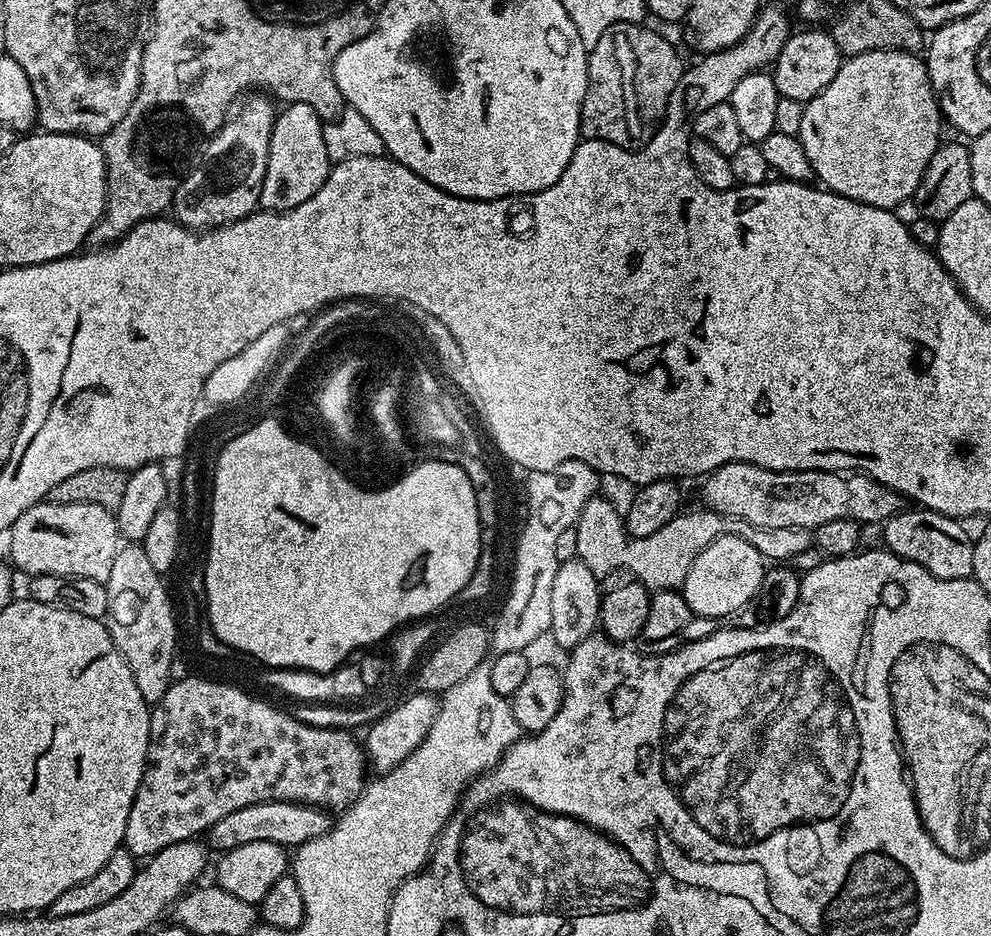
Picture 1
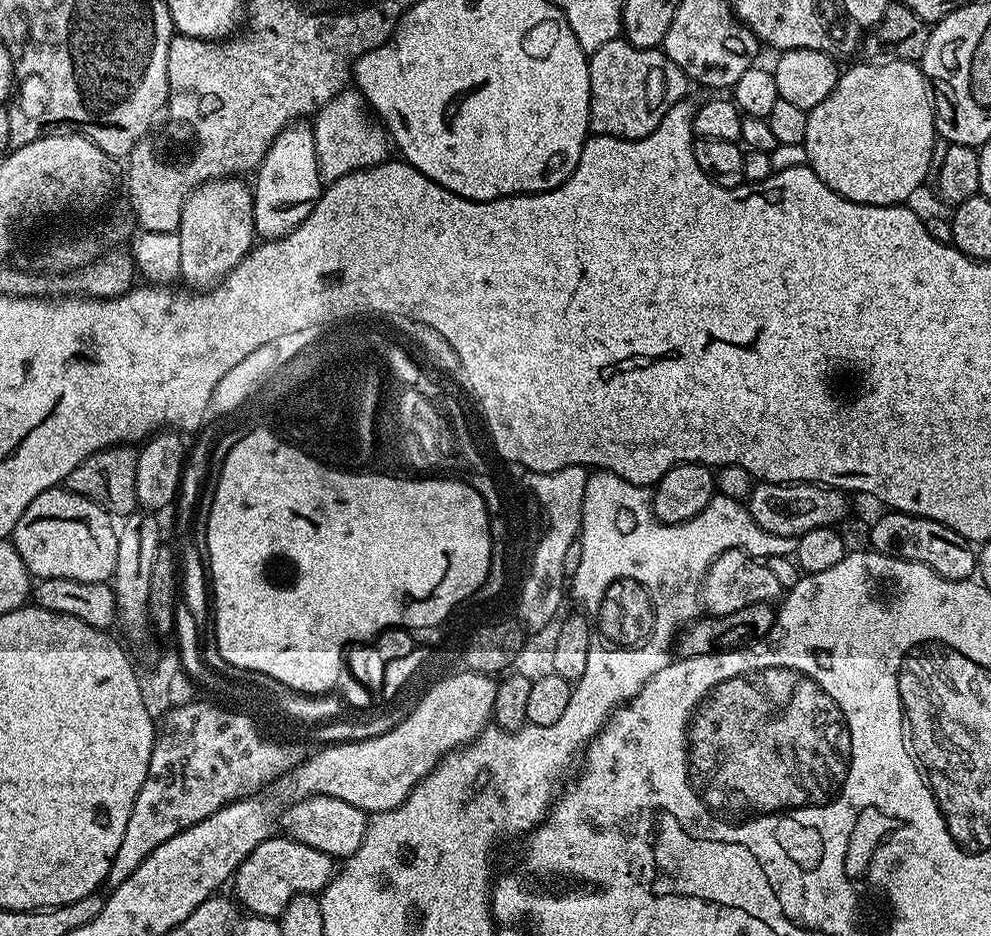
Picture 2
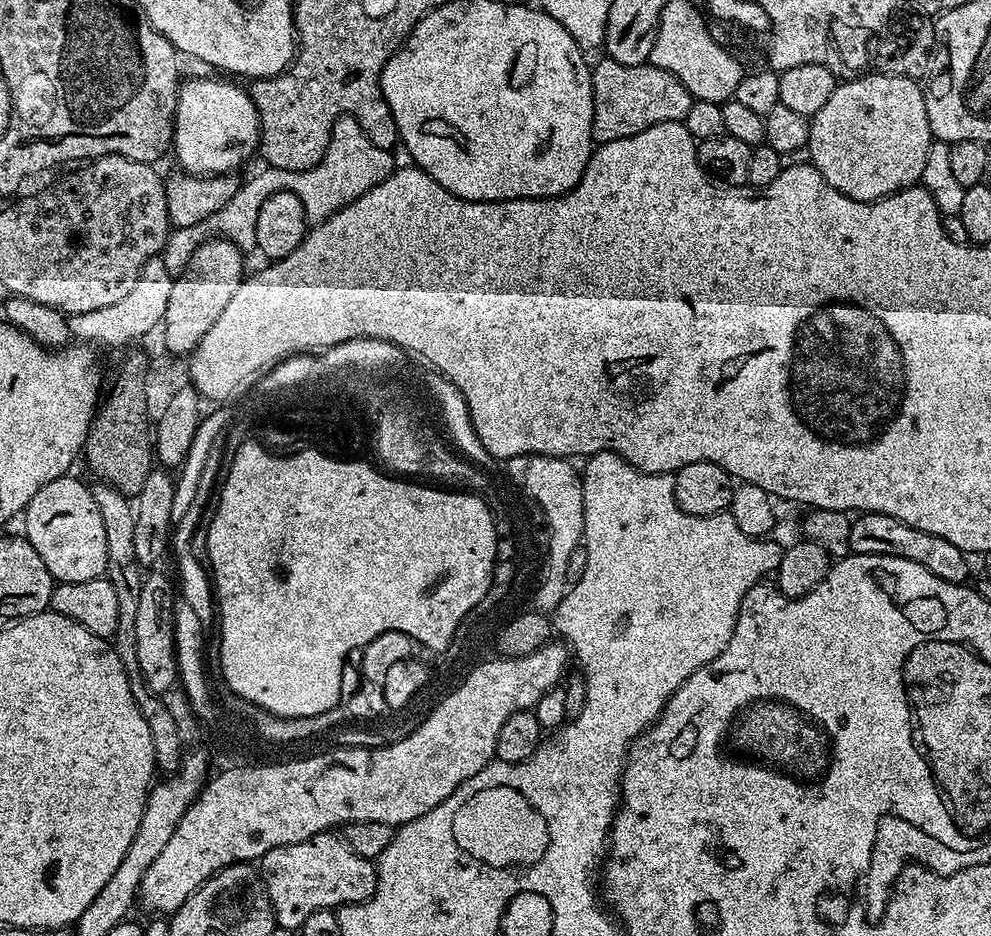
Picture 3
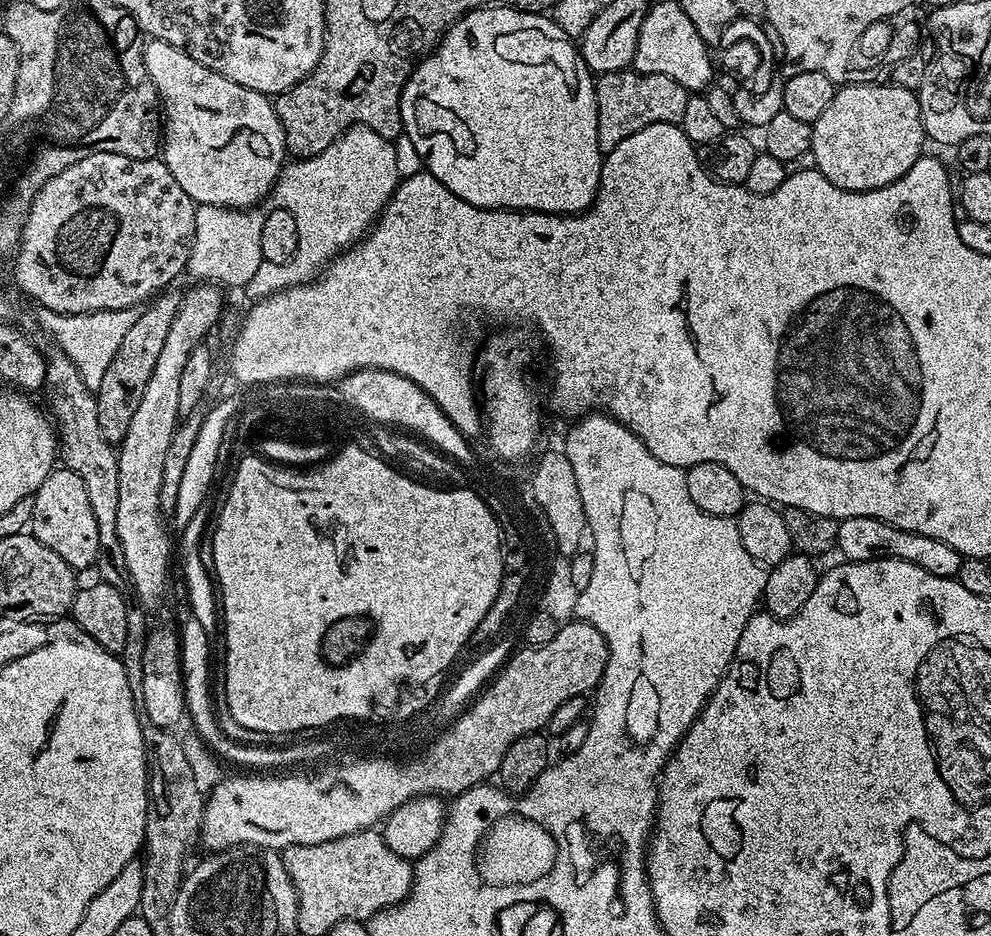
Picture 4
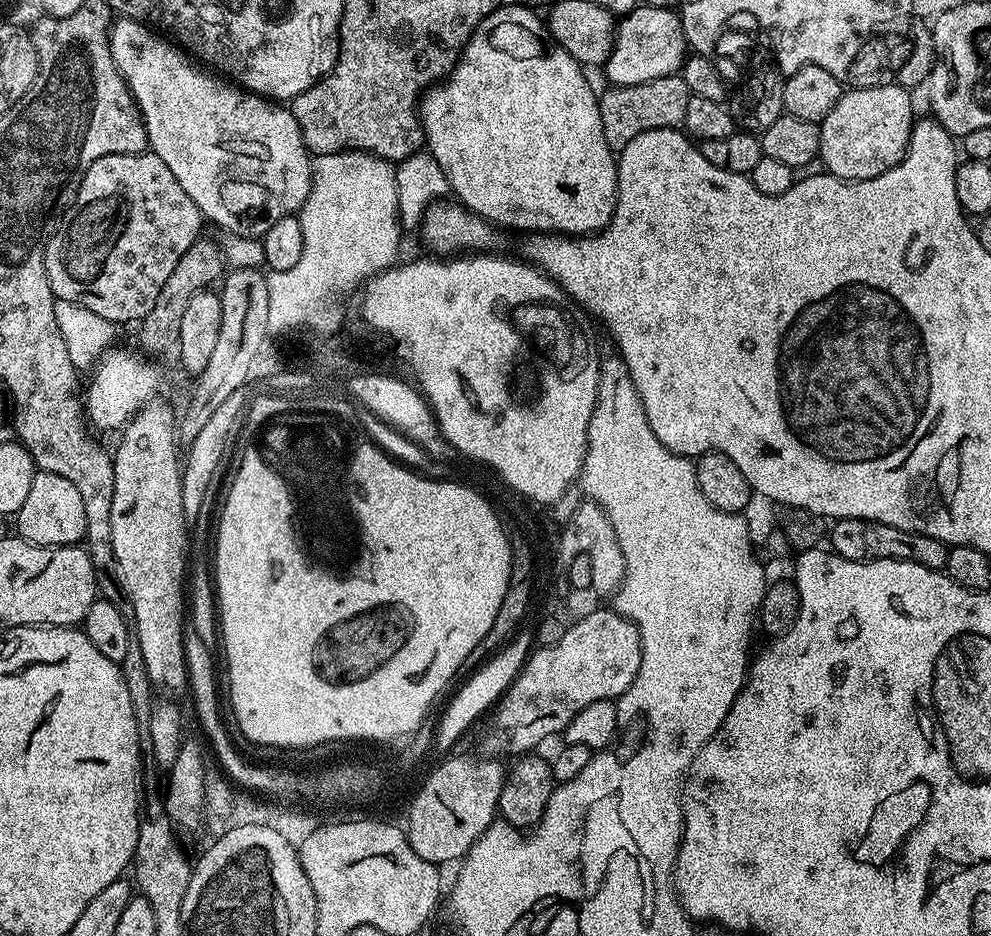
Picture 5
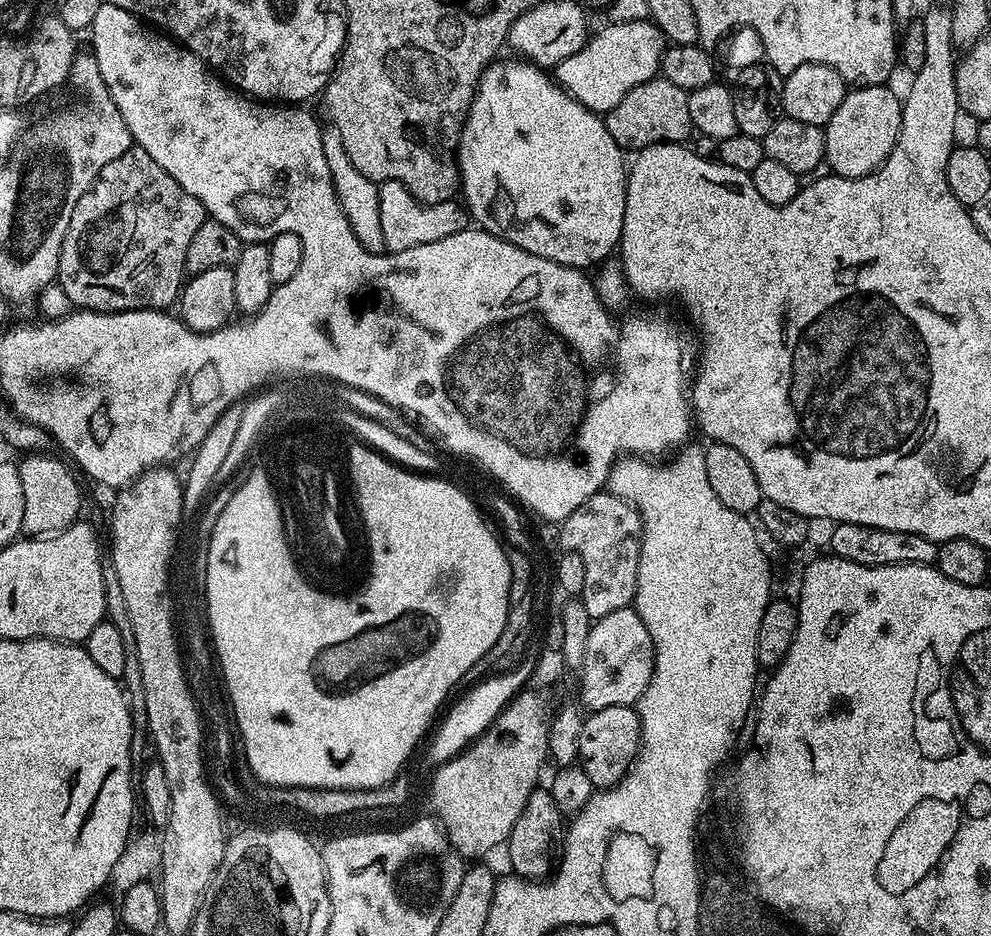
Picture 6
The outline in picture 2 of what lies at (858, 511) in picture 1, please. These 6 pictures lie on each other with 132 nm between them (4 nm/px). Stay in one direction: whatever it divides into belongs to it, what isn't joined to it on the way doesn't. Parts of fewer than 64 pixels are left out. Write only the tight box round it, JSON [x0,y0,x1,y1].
[746,483,849,538]

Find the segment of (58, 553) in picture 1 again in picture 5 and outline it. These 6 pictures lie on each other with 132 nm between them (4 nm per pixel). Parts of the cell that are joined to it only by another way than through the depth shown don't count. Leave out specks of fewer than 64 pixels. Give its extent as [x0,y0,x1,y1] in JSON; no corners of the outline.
[14,471,86,548]

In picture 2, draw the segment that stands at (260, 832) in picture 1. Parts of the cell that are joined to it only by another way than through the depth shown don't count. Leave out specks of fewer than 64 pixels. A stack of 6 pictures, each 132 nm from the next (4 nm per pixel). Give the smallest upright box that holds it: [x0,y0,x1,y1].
[279,796,369,861]

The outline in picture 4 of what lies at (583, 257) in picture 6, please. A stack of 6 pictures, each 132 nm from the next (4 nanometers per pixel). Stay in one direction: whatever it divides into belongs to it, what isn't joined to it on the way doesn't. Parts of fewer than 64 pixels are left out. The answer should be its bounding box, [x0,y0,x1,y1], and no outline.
[400,6,602,216]

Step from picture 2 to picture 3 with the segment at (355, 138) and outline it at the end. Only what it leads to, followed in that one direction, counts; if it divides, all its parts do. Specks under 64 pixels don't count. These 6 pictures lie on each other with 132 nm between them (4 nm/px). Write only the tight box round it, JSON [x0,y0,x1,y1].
[206,115,394,254]

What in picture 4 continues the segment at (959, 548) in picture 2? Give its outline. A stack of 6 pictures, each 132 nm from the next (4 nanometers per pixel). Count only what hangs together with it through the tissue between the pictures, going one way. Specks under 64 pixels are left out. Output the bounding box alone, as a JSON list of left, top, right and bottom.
[836,516,962,578]

